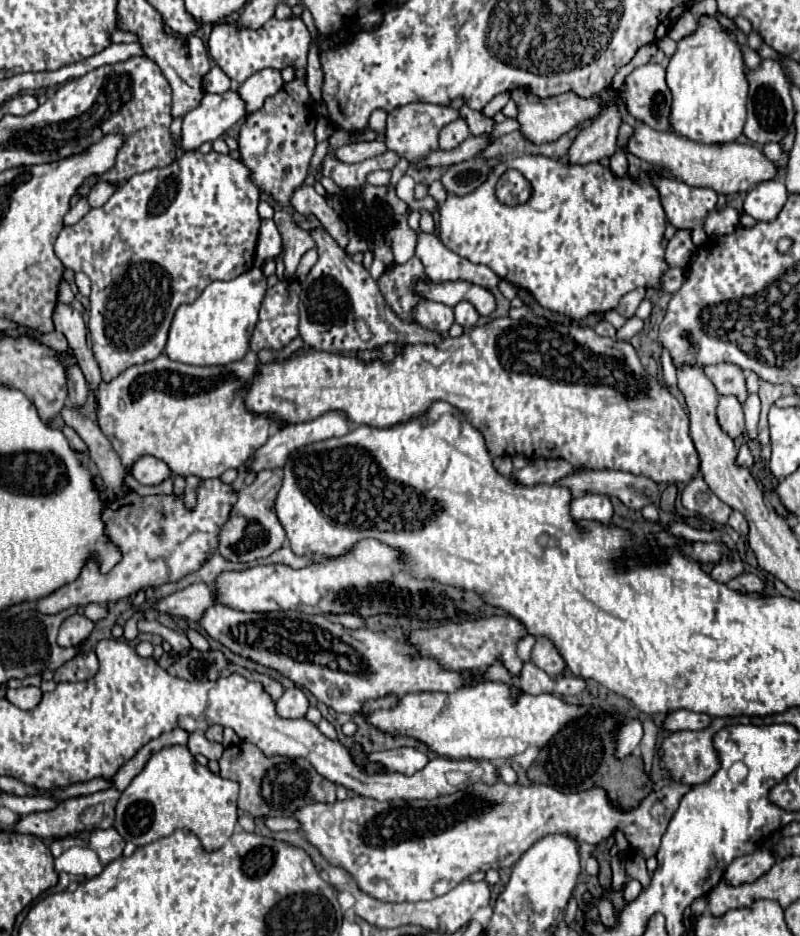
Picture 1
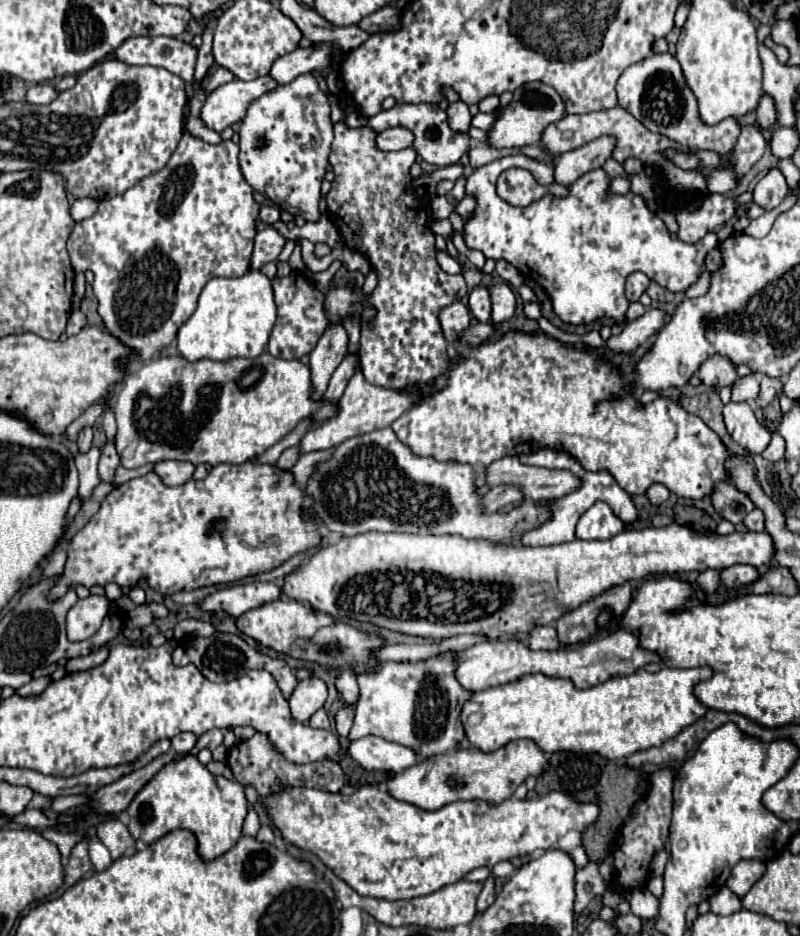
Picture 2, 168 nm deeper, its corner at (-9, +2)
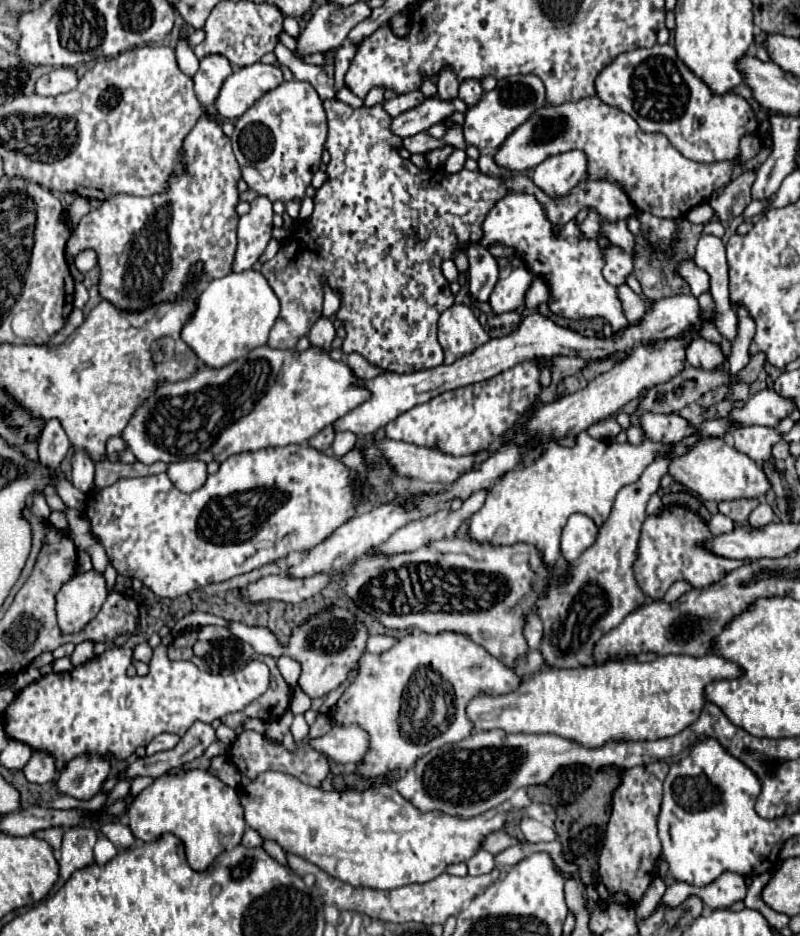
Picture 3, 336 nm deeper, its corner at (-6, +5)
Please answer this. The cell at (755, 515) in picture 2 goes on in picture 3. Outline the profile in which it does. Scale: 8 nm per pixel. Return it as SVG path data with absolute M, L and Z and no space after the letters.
M761 503L761 505L751 513L749 523L751 523L753 527L765 527L765 525L767 525L767 523L771 523L773 519L775 519L773 509L771 509L767 503Z

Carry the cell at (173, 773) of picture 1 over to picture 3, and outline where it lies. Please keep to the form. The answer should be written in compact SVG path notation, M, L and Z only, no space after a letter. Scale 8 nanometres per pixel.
M201 769L185 771L175 777L161 775L133 799L127 815L133 835L143 841L155 841L163 833L177 835L185 845L187 863L195 871L205 871L219 853L237 847L245 833L237 791Z

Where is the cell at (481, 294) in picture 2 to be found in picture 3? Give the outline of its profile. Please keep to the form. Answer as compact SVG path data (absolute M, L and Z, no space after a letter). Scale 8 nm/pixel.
M473 243L465 247L465 253L469 257L469 291L475 299L487 301L499 279L497 259L489 253L489 249Z

